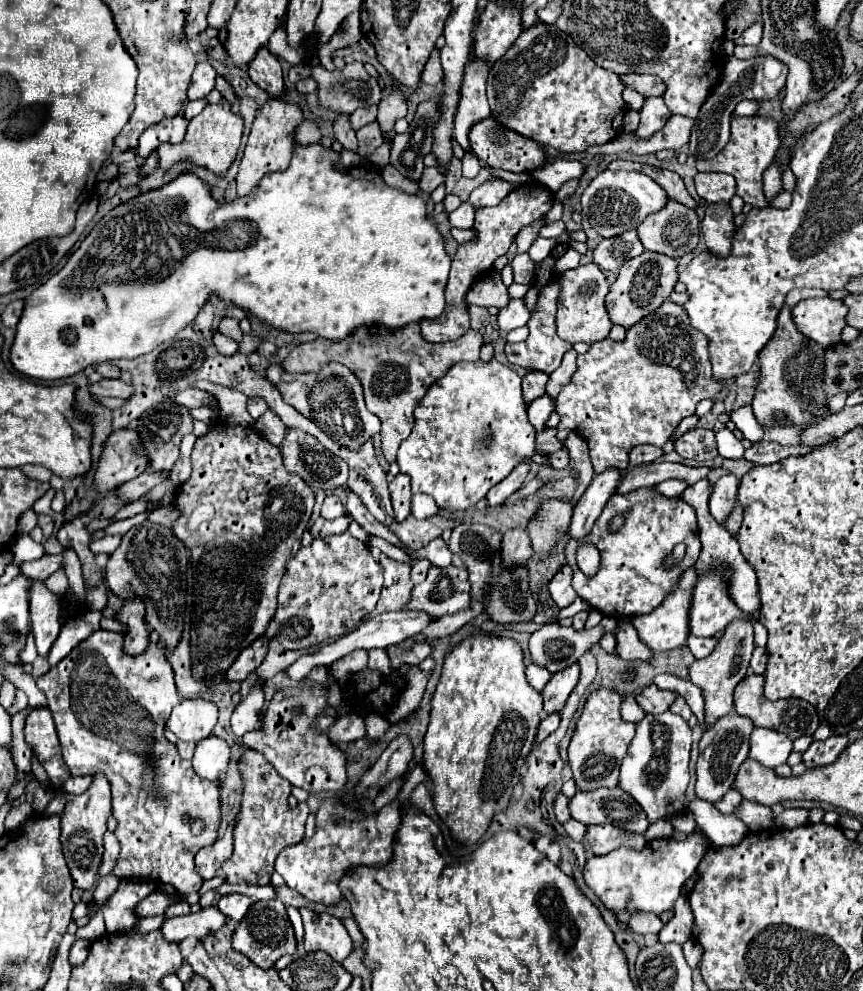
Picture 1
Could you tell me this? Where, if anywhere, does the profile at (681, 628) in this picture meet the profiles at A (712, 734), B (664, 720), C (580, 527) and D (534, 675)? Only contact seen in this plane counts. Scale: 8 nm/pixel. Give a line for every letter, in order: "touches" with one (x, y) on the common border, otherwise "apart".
A: apart
B: apart
C: apart
D: apart

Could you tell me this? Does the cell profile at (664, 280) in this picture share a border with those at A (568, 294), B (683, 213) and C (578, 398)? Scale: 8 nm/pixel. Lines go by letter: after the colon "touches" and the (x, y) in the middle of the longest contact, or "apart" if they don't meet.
A: touches (605, 306)
B: touches (661, 253)
C: touches (648, 314)

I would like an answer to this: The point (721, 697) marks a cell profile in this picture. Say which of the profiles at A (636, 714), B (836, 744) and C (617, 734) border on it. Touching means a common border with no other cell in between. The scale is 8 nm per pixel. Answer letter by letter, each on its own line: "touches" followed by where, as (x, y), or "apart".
A: apart
B: apart
C: apart

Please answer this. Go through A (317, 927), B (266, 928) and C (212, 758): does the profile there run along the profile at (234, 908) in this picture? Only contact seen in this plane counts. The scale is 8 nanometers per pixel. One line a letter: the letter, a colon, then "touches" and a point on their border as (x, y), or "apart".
A: apart
B: touches (245, 913)
C: apart

